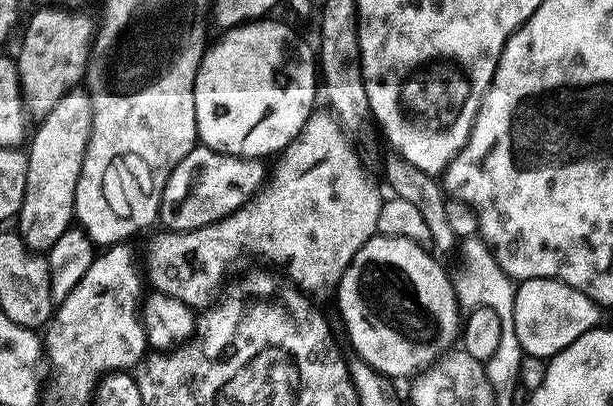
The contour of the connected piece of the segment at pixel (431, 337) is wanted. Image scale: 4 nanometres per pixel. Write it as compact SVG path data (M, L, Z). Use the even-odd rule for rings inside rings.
M374 236L350 260L350 266L343 272L336 288L335 305L341 309L353 354L389 380L405 378L416 370L428 371L438 359L448 355L458 341L463 325L462 311L457 311L459 299L453 290L452 277L448 273L445 275L444 268L436 260L426 247L417 242Z

